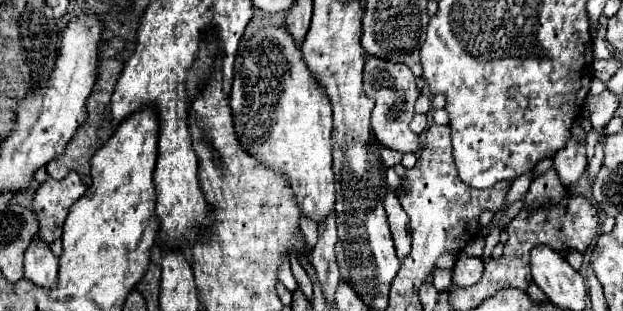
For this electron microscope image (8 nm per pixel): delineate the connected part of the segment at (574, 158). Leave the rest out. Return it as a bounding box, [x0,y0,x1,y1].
[554,139,586,187]

